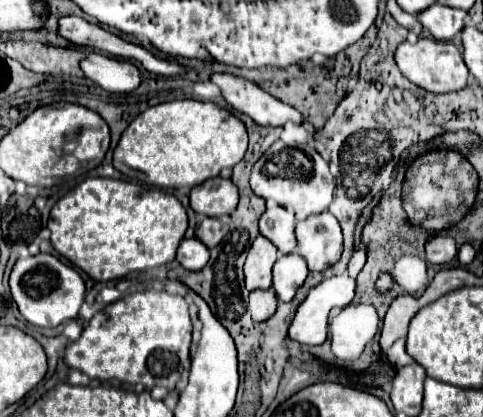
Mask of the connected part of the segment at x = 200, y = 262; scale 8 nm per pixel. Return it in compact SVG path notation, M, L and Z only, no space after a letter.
M195 237L183 239L179 249L177 249L177 261L189 269L189 271L199 271L207 265L210 259L209 249Z

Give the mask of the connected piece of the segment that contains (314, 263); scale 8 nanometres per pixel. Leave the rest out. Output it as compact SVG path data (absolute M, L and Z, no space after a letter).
M329 211L299 221L295 233L299 253L305 257L311 271L323 271L339 261L343 251L343 233L339 221Z

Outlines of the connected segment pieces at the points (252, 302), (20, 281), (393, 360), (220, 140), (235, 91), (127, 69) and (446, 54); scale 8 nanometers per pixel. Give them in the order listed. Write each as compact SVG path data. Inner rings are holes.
M255 289L249 295L249 313L253 317L253 321L267 321L275 309L277 309L279 299L275 297L273 289Z
M39 253L33 257L19 257L17 263L13 265L9 281L11 281L13 301L17 303L21 315L29 323L39 325L39 327L57 327L67 319L75 319L83 303L85 283L79 277L79 273L71 265L63 263L61 259L49 253Z
M399 339L385 355L387 355L389 363L395 365L397 369L399 369L399 367L405 367L405 365L409 365L409 363L413 361L413 359L407 355L407 351L405 351L405 341L403 341L403 339Z
M183 99L159 103L135 117L113 151L113 167L141 185L179 189L217 177L223 167L237 165L245 151L247 129L233 113L215 103Z
M211 73L209 79L221 89L223 99L233 109L249 115L259 125L281 127L287 121L293 121L297 125L303 123L303 115L295 107L279 101L245 77L237 77L231 73Z
M89 53L81 61L81 69L93 83L109 93L131 93L141 83L141 73L135 63L103 53Z
M419 39L417 43L403 41L395 51L395 61L401 73L415 85L433 91L433 93L449 93L459 91L467 85L467 65L461 57L461 49L449 41L435 41L435 39Z

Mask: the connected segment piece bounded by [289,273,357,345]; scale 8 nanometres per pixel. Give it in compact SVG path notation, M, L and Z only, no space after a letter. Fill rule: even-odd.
M347 273L323 279L299 305L289 337L305 345L323 345L329 329L329 311L333 307L347 307L355 297L355 287L355 279Z

